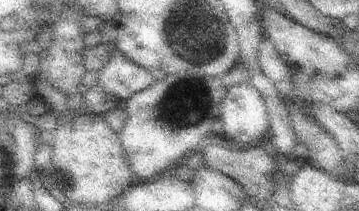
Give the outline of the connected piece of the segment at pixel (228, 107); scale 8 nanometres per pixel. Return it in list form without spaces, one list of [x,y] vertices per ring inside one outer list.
[[[232,84],[228,86],[228,94],[222,101],[218,118],[218,128],[222,130],[222,135],[242,148],[260,144],[264,136],[271,132],[271,122],[262,95],[252,84]]]

